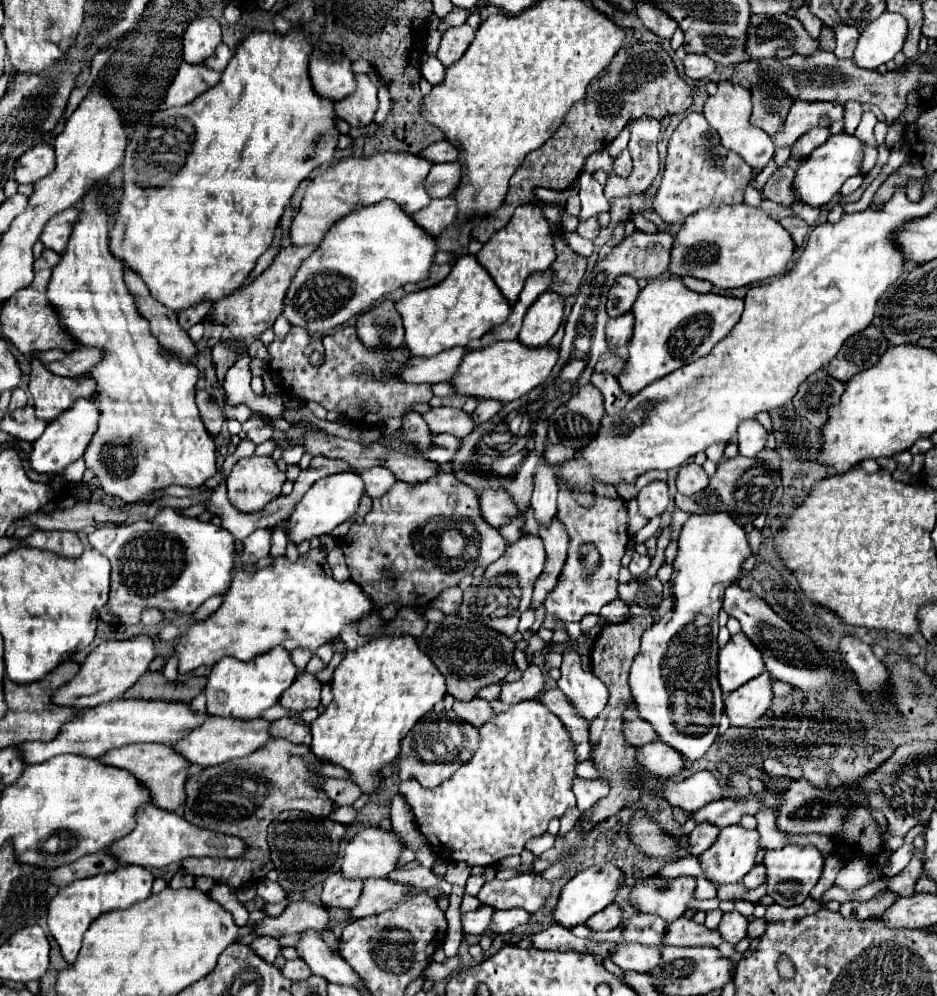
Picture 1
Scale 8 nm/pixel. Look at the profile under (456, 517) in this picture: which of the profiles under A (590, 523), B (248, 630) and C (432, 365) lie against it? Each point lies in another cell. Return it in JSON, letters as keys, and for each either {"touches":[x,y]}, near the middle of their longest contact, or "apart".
{"A":"apart","B":{"touches":[364,591]},"C":"apart"}

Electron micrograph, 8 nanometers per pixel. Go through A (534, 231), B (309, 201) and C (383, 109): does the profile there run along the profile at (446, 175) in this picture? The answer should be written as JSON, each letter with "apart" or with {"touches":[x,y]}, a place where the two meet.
{"A":"apart","B":{"touches":[423,182]},"C":"apart"}

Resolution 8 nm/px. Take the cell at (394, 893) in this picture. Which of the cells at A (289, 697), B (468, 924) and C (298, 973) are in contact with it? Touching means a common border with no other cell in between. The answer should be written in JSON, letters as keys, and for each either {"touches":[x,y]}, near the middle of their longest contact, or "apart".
{"A":"apart","B":"apart","C":"apart"}

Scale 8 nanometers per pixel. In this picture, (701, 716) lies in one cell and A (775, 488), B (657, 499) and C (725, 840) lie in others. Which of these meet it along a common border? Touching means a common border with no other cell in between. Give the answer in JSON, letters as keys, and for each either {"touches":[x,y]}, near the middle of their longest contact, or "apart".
{"A":{"touches":[722,513]},"B":"apart","C":"apart"}

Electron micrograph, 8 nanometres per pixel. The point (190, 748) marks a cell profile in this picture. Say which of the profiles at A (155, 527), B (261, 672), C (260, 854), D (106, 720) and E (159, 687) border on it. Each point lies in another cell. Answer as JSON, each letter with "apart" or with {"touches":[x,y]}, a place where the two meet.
{"A":"apart","B":{"touches":[234,718]},"C":{"touches":[238,758]},"D":{"touches":[192,730]},"E":"apart"}

